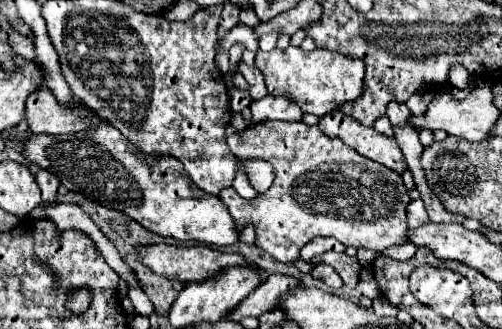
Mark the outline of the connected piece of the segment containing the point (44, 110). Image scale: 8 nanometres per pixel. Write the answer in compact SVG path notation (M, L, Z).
M42 88L28 96L26 100L26 122L34 134L72 134L88 128L98 128L100 118L90 114L90 118L80 118L68 106L60 104L52 90Z

